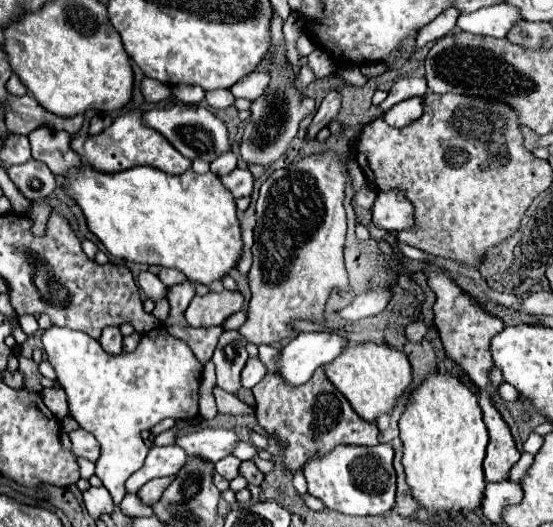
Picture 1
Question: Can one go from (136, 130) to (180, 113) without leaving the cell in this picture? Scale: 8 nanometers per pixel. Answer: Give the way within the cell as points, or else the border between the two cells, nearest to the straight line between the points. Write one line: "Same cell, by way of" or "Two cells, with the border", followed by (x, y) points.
Two cells, with the border (143, 112), (143, 124), (162, 134), (183, 156), (192, 161)

